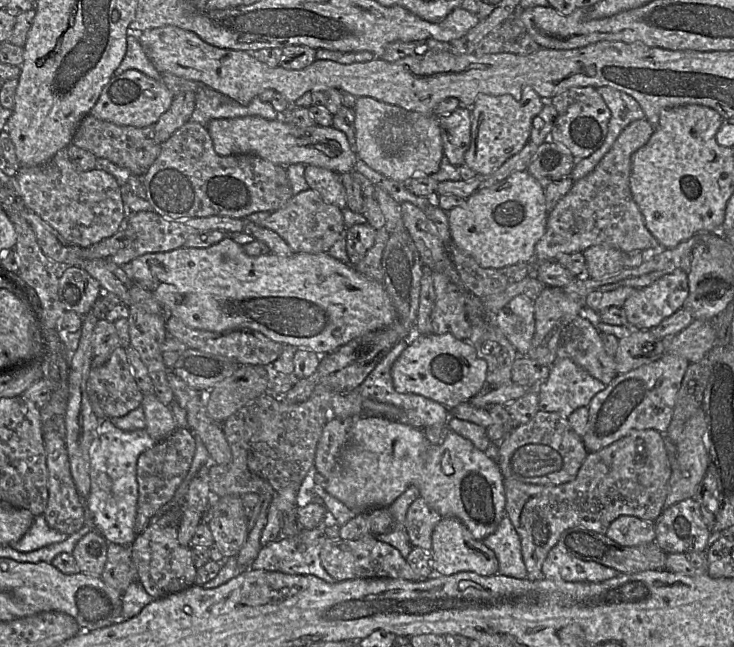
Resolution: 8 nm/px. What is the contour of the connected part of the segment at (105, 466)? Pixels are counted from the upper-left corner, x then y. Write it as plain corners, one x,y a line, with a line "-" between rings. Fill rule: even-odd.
110,418
99,420
97,437
91,446
90,493
87,505
93,522
104,538
123,546
130,546
136,538
135,520
138,502
137,460
139,455
152,448
156,441
146,428
124,431
117,428
-
105,473
111,480
111,489
106,491
98,486
96,477

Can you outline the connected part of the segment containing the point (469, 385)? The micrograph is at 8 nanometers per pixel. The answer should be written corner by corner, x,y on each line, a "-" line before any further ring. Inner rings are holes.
414,332
410,344
397,358
391,368
393,386
399,393
412,393
436,401
447,408
453,408
462,402
469,402
486,383
487,363
477,355
469,341
461,341
453,335
422,335

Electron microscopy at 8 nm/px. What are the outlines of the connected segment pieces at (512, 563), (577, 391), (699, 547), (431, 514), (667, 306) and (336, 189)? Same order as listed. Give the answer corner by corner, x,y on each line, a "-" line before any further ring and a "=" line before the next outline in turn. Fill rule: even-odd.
505,516
495,532
482,540
496,555
498,574
517,579
527,577
527,569
521,552
521,541
510,519
=
563,354
550,367
548,378
537,385
538,408
539,411
555,412
563,418
568,418
579,407
588,406
592,398
605,388
605,384
593,378
585,369
=
694,497
664,508
655,527
655,542
667,554
703,552
713,539
=
422,497
409,506
405,526
410,543
427,551
432,548
432,533
442,516
429,506
=
676,269
672,273
662,276
648,286
636,288
622,306
629,324
626,327
650,330
658,326
665,318
683,307
688,293
687,272
681,269
=
306,165
304,177
309,188
317,191
325,202
341,210
346,207
346,190
341,181
341,174
327,168

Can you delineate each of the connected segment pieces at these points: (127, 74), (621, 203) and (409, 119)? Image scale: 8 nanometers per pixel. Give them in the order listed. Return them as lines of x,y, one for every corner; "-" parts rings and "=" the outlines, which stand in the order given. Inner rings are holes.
130,69
112,76
89,114
117,125
144,128
152,126
158,121
161,115
170,108
174,96
161,80
=
647,118
635,120
622,130
595,168
575,181
570,191
549,212
546,231
536,244
534,258
556,261
559,254
583,252
598,244
607,244
623,252
663,246
645,226
629,184
632,155
648,142
653,131
654,127
=
357,97
354,106
356,154
371,169
396,182
405,183
414,175
432,175
438,172
444,156
443,142
438,118
407,111
399,106
390,105
371,97

